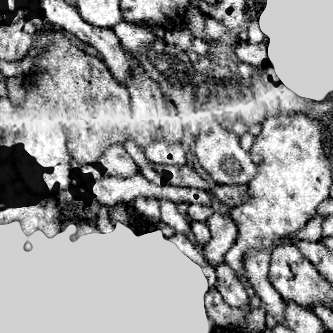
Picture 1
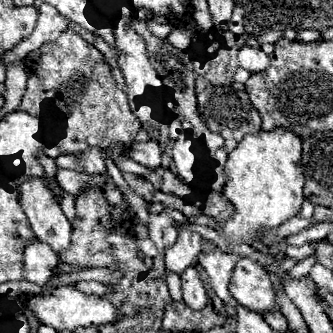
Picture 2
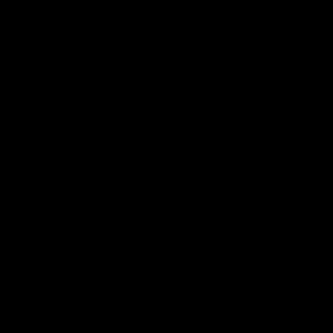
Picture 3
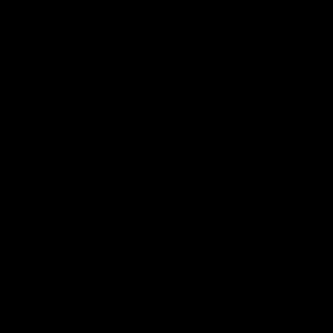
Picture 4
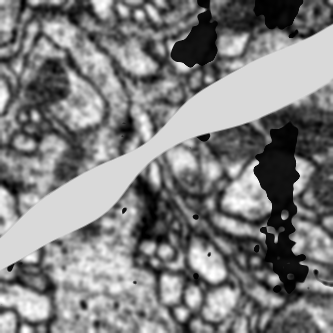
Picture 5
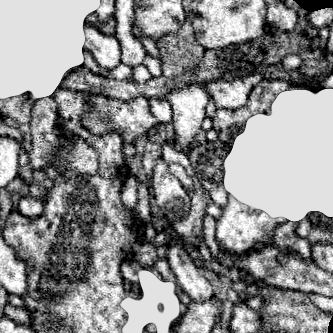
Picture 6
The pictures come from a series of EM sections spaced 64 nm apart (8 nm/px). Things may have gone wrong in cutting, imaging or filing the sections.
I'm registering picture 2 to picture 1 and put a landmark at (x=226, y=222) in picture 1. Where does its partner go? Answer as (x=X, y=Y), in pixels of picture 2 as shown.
(x=196, y=228)

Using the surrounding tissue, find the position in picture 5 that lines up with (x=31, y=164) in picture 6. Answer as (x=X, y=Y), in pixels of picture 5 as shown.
(x=22, y=99)

